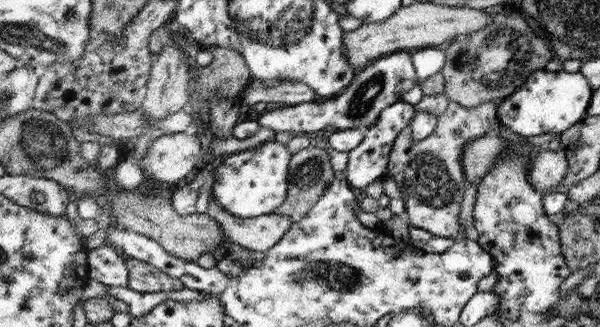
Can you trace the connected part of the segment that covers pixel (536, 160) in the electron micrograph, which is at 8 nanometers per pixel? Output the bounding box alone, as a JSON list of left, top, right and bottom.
[531,150,569,193]

